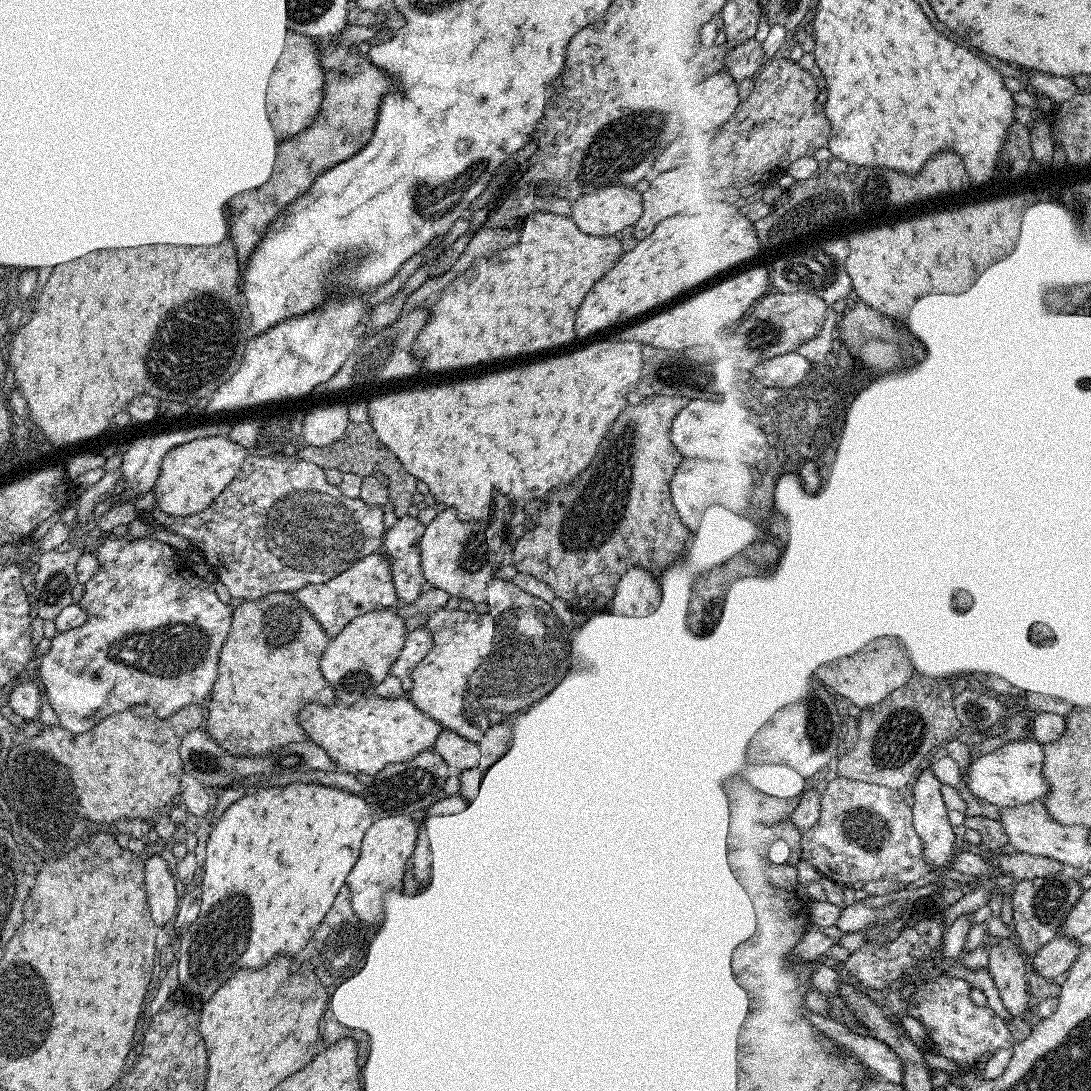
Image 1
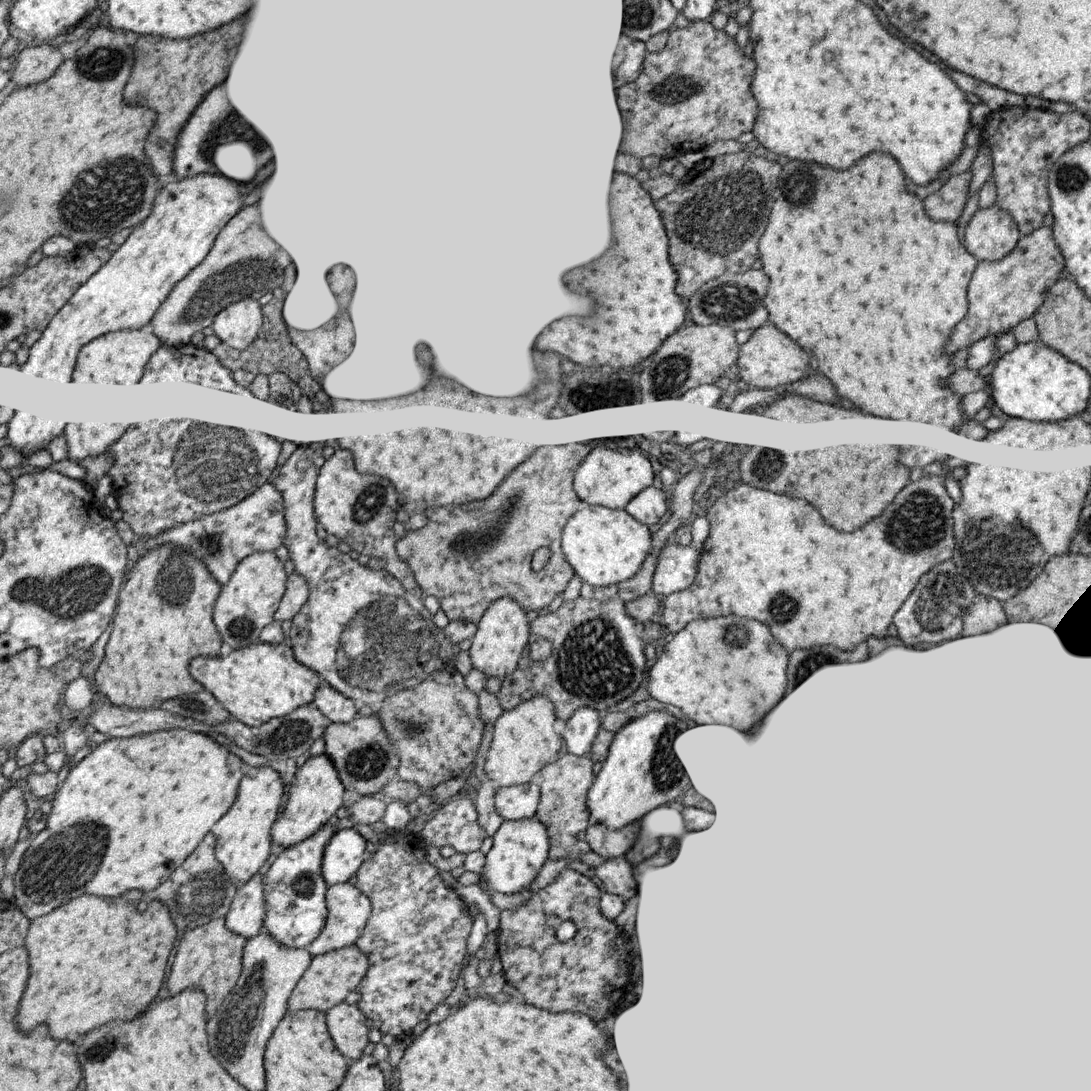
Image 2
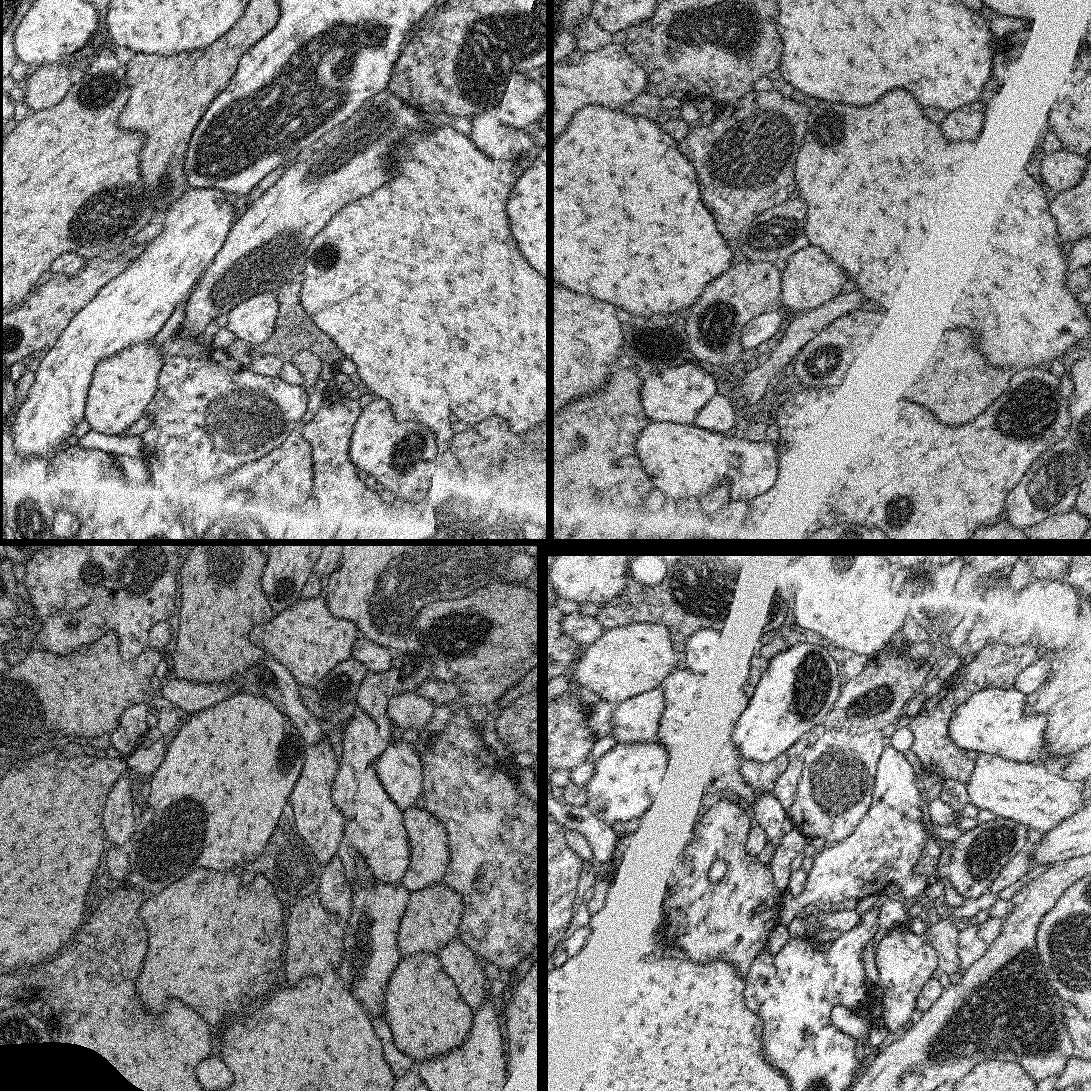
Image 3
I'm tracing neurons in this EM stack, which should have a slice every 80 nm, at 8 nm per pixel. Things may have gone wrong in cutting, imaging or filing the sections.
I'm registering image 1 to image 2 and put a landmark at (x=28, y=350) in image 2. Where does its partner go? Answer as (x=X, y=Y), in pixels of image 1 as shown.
(x=118, y=464)

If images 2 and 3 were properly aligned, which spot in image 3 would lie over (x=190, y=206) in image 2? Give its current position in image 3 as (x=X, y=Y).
(x=194, y=213)

